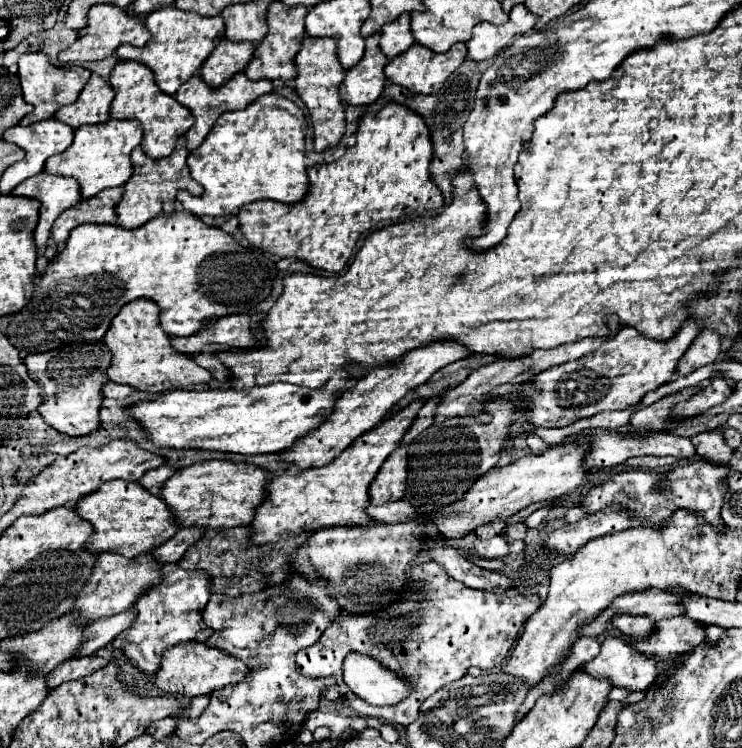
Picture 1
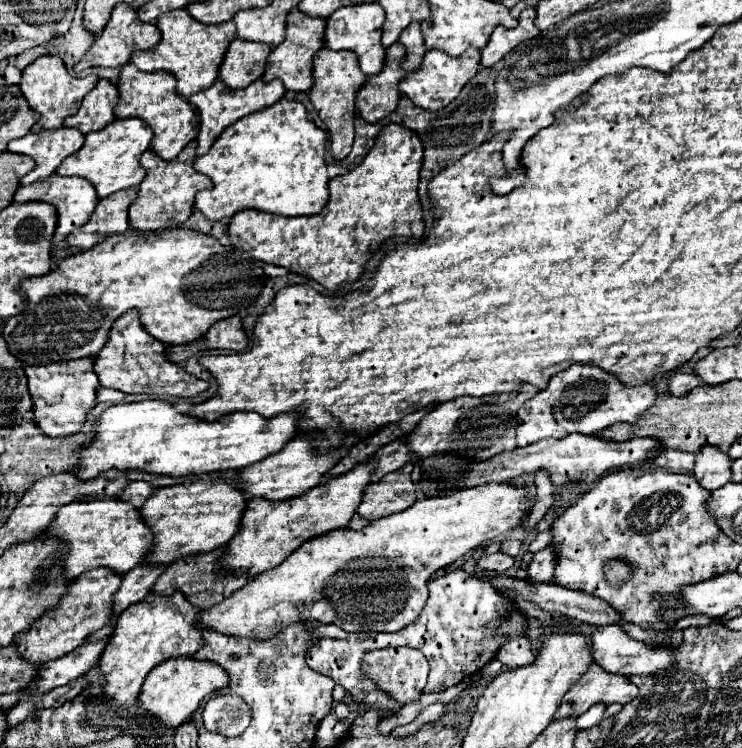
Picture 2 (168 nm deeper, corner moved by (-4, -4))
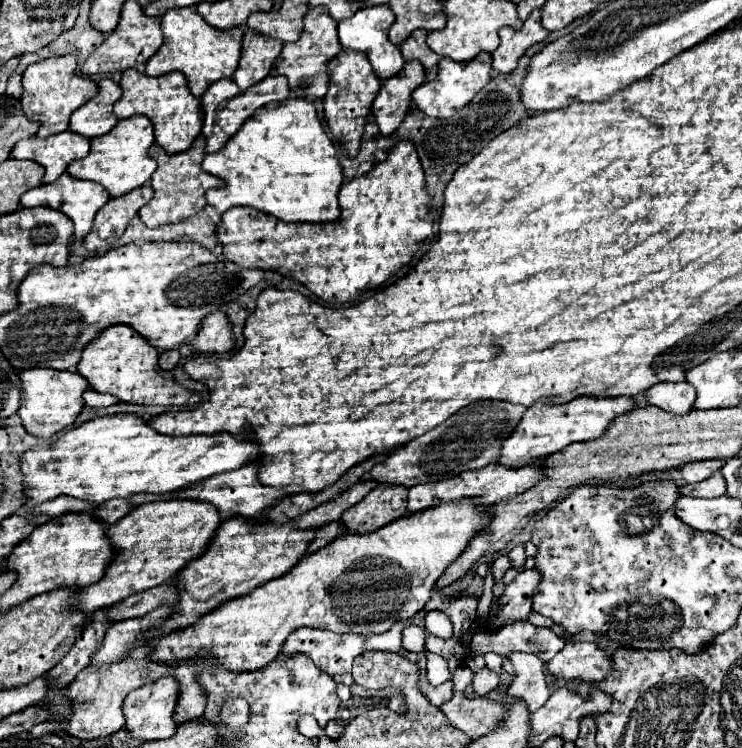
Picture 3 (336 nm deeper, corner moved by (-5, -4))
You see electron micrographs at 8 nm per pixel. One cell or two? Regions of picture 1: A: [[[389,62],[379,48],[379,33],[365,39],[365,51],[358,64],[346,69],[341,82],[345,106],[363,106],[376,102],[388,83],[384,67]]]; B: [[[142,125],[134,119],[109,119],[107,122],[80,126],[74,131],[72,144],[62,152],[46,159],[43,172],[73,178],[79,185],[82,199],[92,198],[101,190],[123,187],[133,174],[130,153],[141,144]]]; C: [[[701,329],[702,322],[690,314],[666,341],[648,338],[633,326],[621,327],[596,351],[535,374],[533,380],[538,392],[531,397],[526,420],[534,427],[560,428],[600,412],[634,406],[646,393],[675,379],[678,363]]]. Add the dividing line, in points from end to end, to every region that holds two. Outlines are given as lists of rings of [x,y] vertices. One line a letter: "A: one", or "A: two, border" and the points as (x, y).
A: one
B: one
C: one

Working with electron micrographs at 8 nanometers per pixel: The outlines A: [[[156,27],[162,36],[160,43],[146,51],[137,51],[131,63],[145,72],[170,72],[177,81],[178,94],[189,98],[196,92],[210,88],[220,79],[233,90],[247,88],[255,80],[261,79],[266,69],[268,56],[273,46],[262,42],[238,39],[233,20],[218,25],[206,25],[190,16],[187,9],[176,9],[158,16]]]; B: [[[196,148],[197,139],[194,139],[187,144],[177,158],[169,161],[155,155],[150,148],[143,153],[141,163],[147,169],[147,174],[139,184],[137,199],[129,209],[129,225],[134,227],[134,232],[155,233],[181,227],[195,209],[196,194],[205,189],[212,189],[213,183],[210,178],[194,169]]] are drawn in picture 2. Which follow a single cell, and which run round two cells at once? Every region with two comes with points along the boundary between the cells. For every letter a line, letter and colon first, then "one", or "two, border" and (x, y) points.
A: two, border (236, 36), (224, 54), (224, 59), (218, 69), (219, 78)
B: one

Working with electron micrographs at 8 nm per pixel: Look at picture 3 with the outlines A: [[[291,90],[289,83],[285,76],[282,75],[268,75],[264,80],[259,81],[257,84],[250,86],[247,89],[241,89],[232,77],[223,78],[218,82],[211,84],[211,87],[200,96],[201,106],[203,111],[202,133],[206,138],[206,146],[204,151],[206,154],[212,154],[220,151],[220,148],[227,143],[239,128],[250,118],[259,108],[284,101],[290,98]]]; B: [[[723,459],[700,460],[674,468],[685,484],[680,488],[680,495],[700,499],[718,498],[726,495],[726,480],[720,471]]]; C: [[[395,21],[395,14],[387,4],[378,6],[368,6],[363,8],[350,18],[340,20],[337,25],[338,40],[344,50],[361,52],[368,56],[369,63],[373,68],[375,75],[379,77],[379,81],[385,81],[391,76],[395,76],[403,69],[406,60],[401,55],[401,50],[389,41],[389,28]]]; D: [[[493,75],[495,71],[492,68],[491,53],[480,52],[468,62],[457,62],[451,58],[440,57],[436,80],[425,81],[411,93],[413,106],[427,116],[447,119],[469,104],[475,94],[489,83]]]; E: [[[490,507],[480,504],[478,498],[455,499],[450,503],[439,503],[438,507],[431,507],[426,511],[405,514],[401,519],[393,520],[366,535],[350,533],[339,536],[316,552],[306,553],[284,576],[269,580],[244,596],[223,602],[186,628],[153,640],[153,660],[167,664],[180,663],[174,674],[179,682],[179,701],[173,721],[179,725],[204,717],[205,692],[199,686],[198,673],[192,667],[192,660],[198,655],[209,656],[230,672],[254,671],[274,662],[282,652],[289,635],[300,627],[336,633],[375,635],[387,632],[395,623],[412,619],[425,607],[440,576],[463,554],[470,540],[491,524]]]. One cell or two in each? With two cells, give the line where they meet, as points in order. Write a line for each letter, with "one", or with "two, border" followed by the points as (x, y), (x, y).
A: one
B: two, border (719, 470), (716, 469), (708, 477), (688, 484)
C: one
D: one
E: one

